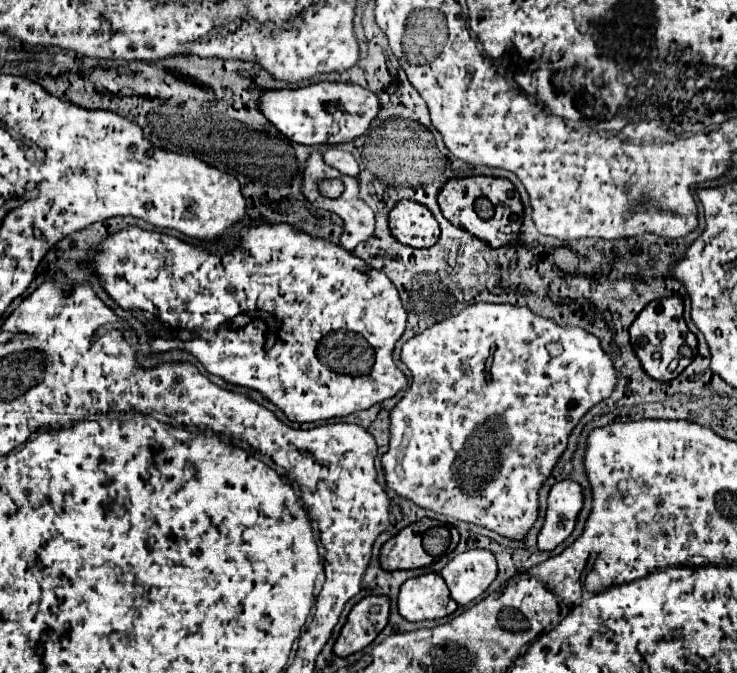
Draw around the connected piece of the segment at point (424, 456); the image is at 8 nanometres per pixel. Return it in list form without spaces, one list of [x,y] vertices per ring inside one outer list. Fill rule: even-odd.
[[[478,302],[474,306],[464,308],[458,316],[446,318],[446,320],[426,328],[422,334],[410,338],[402,346],[402,362],[410,368],[410,372],[414,376],[414,382],[412,382],[410,390],[404,394],[404,398],[390,412],[390,448],[382,456],[382,466],[384,466],[384,472],[386,472],[388,488],[392,488],[398,496],[410,498],[414,504],[418,504],[422,508],[430,508],[430,510],[448,514],[448,516],[452,516],[456,520],[474,522],[474,524],[484,526],[488,530],[494,530],[494,532],[498,532],[502,536],[508,536],[512,540],[522,540],[526,536],[526,532],[532,528],[532,524],[534,524],[534,520],[538,516],[538,490],[540,490],[542,482],[550,476],[556,460],[562,456],[562,452],[566,448],[566,442],[568,442],[568,434],[572,432],[572,428],[578,424],[578,420],[592,406],[596,406],[600,400],[610,396],[610,392],[612,392],[612,388],[616,384],[616,372],[614,372],[612,360],[600,348],[600,342],[598,342],[596,336],[584,332],[582,328],[558,326],[558,324],[554,324],[550,320],[544,320],[544,318],[536,316],[528,308],[516,308],[512,304]],[[548,342],[560,342],[564,352],[560,356],[550,356],[548,350],[546,350]],[[490,418],[500,418],[502,420],[502,426],[504,426],[504,430],[508,434],[508,442],[504,446],[502,446],[502,432],[492,432],[492,428],[478,428],[480,424],[488,422]]]

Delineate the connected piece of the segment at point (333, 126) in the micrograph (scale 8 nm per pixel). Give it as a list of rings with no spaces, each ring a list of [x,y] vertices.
[[[320,82],[292,90],[268,90],[260,98],[264,116],[292,142],[308,146],[346,144],[366,134],[380,114],[380,100],[374,92],[354,84]]]

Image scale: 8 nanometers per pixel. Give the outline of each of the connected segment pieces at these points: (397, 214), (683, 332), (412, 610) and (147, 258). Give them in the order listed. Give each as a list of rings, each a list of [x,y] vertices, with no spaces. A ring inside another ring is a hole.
[[[400,200],[392,208],[388,224],[392,236],[412,248],[430,248],[440,238],[440,226],[432,212],[412,200]]]
[[[680,298],[654,300],[640,312],[640,316],[630,326],[630,340],[634,352],[640,358],[644,372],[658,382],[674,380],[692,362],[696,354],[696,336],[688,330],[682,312],[684,306]]]
[[[436,572],[410,578],[400,586],[398,610],[410,622],[446,618],[456,608],[458,602],[452,600],[448,586]]]
[[[258,224],[240,234],[242,248],[218,256],[174,236],[128,226],[100,244],[92,264],[106,292],[122,308],[138,308],[158,316],[176,332],[184,330],[186,338],[154,340],[152,352],[186,348],[210,374],[230,384],[264,392],[292,422],[318,422],[348,416],[396,396],[406,386],[408,380],[404,372],[392,360],[394,344],[406,328],[406,310],[396,286],[384,272],[370,268],[342,246],[296,232],[288,224]],[[242,308],[274,310],[280,314],[276,316],[280,342],[276,342],[272,350],[264,348],[266,325],[261,319],[254,318],[250,325],[242,328],[230,326],[230,320],[242,314]],[[250,328],[257,329],[258,338],[246,340],[245,330]]]

